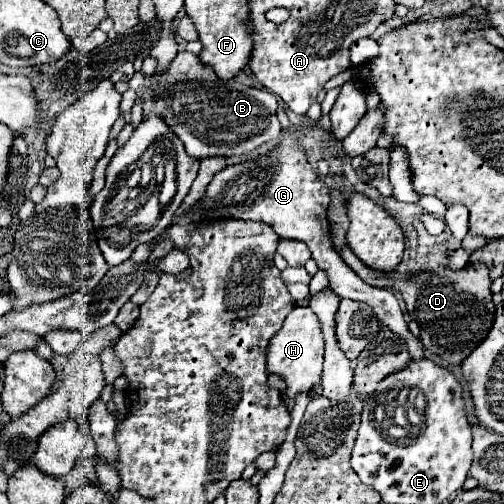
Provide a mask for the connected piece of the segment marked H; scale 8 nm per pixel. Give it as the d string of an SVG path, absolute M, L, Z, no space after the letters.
M294 308L288 318L284 320L282 330L272 338L268 346L268 370L272 374L284 376L288 390L282 394L284 404L288 410L294 408L294 396L300 390L312 390L320 384L322 374L322 360L324 360L324 338L322 338L322 326L316 318L316 314L310 308Z

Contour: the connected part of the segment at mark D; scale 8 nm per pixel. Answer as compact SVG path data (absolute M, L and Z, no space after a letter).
M446 242L434 246L426 256L428 258L426 268L412 276L404 276L398 272L376 272L376 270L364 266L348 246L340 252L344 262L370 286L376 286L376 288L396 286L400 290L410 318L414 322L418 322L418 326L422 330L422 334L420 334L422 344L434 356L442 358L444 362L438 362L438 364L446 366L446 368L458 368L464 362L464 358L486 338L486 334L490 332L490 328L494 324L494 314L496 314L496 308L492 302L492 292L490 292L492 280L488 276L486 264L470 262L462 270L450 270L448 256L452 252L454 250L450 246L446 246Z

